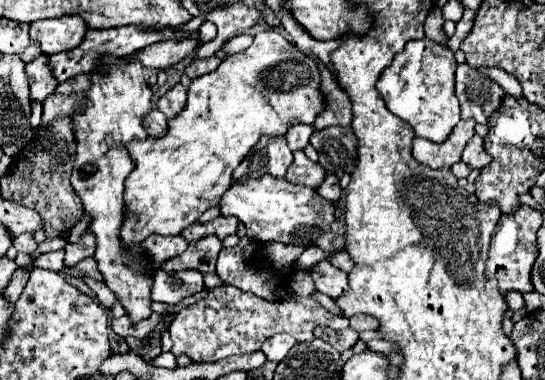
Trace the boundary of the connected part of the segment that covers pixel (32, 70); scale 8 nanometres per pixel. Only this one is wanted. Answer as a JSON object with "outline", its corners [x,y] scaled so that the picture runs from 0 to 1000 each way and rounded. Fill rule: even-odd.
{"outline":[[[72,147],[72,158],[61,158],[50,168],[50,200],[53,200],[53,232],[57,232],[57,263],[79,268],[94,242],[105,232],[101,200],[94,200],[94,184],[86,179],[86,147]]]}

